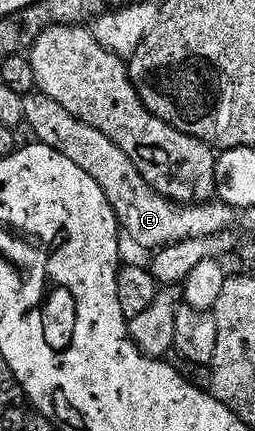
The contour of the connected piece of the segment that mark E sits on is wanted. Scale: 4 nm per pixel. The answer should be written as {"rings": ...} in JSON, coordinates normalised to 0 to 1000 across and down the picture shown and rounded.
{"rings":[[[118,218],[98,225],[94,285],[106,283],[129,295],[129,306],[149,327],[247,357],[247,367],[278,367],[310,394],[357,404],[388,432],[404,432],[404,450],[420,450],[420,464],[455,492],[463,517],[486,545],[537,571],[576,580],[612,582],[620,575],[647,575],[702,559],[761,557],[765,552],[820,550],[827,543],[867,541],[910,531],[925,485],[902,473],[824,469],[812,473],[694,473],[663,464],[639,450],[624,450],[573,422],[561,404],[373,292],[341,292],[341,283],[310,283],[294,265],[263,265],[231,237],[157,218]]]}

